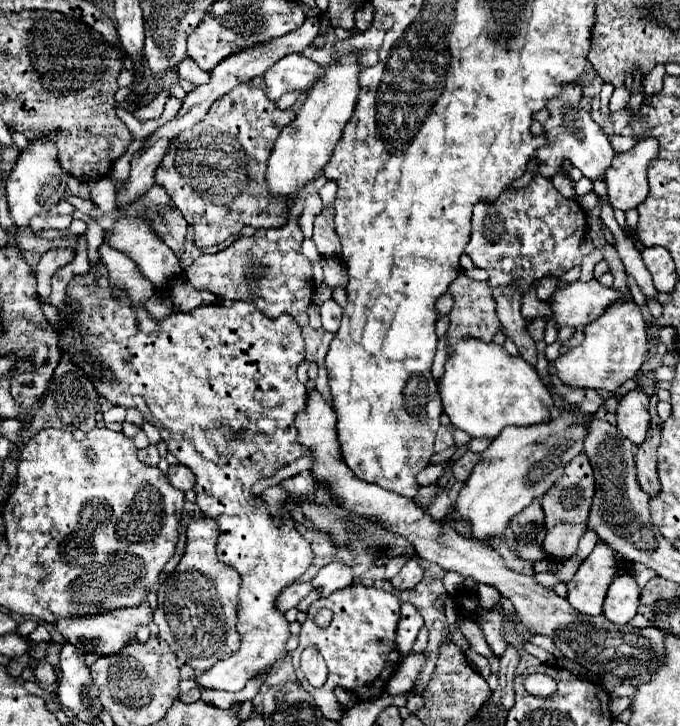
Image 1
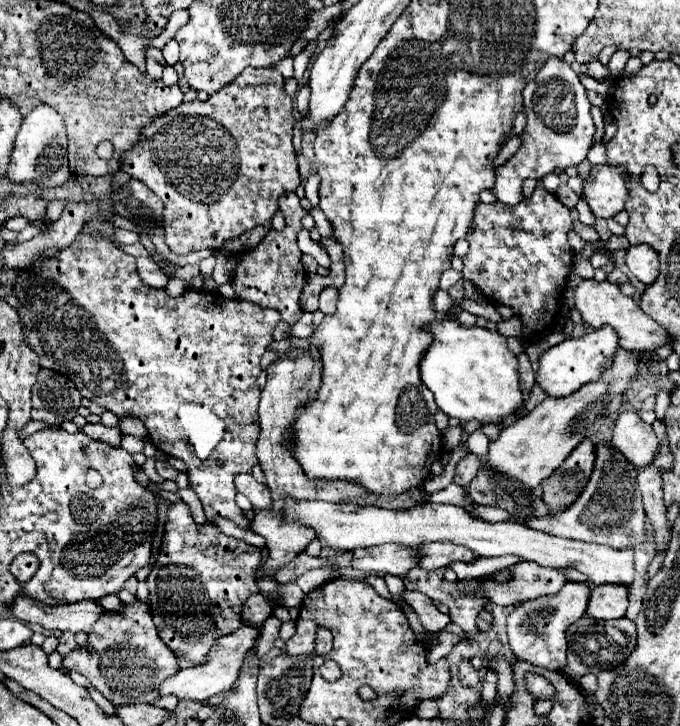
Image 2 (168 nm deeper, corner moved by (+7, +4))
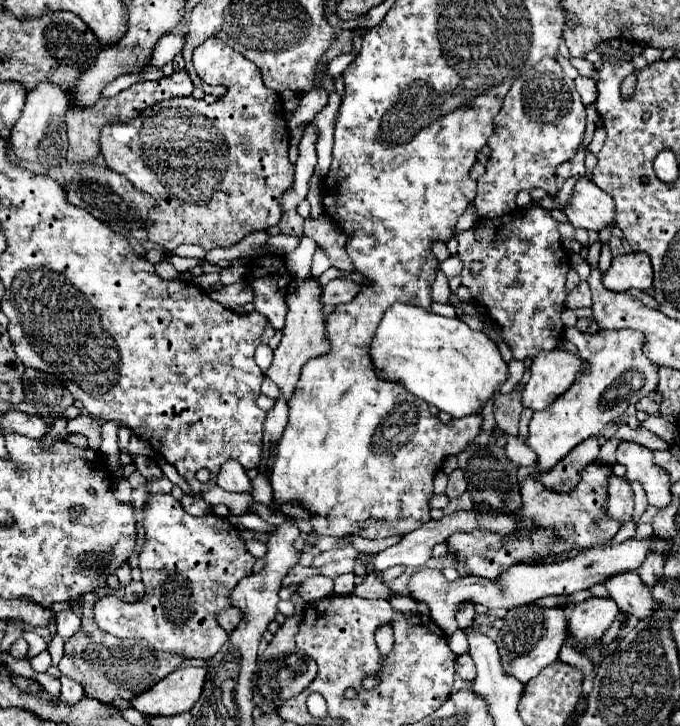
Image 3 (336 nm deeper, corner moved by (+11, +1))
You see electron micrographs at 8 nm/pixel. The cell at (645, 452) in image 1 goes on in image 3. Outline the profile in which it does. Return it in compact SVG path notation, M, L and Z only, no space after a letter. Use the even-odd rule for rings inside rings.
M650 553L648 559L642 563L638 575L640 575L642 583L652 589L664 575L664 559L660 555L656 555L656 553Z

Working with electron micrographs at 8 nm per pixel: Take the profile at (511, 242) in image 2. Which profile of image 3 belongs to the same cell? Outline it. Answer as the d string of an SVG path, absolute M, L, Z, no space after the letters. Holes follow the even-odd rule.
M528 207L524 215L510 213L500 219L484 219L478 229L468 229L458 237L458 257L464 263L462 285L470 289L472 299L482 307L488 317L502 329L502 341L512 349L512 357L518 361L532 359L540 351L552 351L560 347L564 325L560 313L564 311L566 301L566 273L568 273L568 255L562 249L558 221L542 207ZM480 261L484 267L478 275L472 275L470 263Z

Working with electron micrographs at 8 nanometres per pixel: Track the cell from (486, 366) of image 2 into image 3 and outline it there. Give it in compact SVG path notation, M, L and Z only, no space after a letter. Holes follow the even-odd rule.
M396 303L384 313L370 345L370 357L380 379L396 381L412 395L452 417L482 411L484 403L508 377L508 365L500 357L496 341L484 331L472 331L458 317L448 319L404 303Z

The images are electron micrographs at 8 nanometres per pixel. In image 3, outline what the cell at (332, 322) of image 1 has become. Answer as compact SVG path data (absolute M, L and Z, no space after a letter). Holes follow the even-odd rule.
M334 279L334 281L330 281L328 285L324 285L322 303L324 303L324 305L350 303L358 293L360 293L360 285L358 285L358 283L346 281L346 279Z

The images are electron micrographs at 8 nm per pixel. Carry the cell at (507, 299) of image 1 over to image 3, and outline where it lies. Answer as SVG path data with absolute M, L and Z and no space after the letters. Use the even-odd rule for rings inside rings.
M522 387L508 393L508 395L498 395L494 401L494 417L496 425L506 431L508 435L518 435L518 417L522 413L522 403L520 403L520 393Z

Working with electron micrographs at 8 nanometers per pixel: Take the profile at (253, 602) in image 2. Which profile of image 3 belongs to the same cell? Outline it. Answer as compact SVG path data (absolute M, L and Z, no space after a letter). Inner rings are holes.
M226 607L220 615L218 615L218 623L220 627L224 627L228 633L234 631L234 627L240 623L240 611L234 607Z

